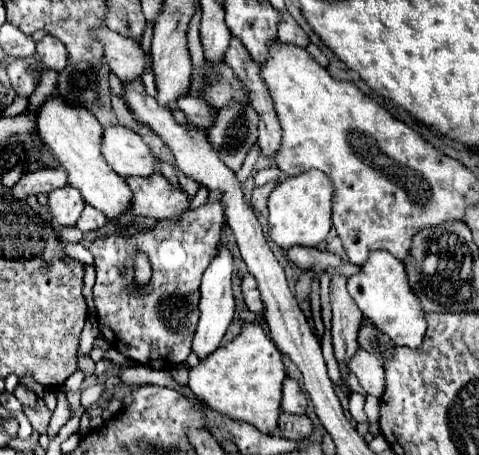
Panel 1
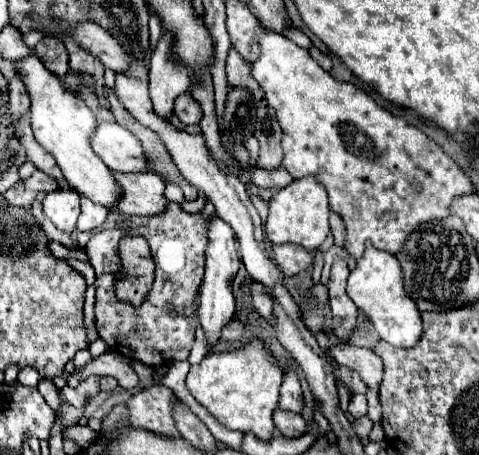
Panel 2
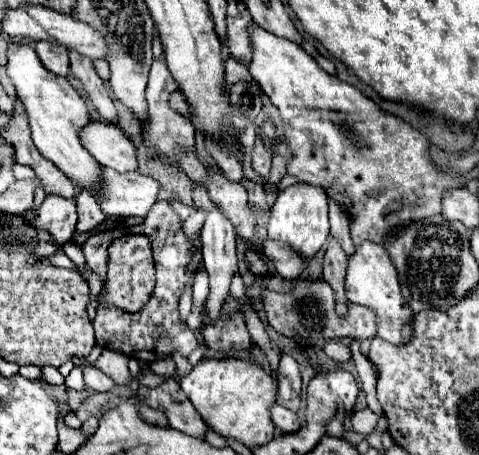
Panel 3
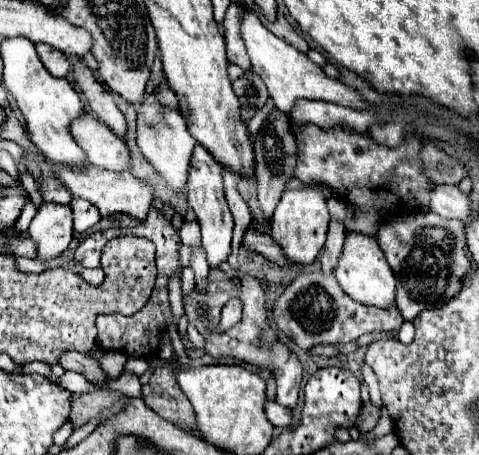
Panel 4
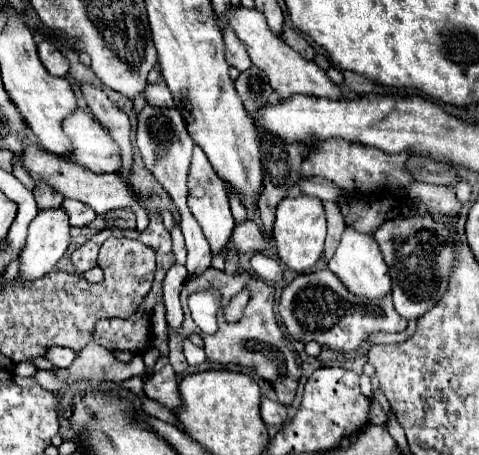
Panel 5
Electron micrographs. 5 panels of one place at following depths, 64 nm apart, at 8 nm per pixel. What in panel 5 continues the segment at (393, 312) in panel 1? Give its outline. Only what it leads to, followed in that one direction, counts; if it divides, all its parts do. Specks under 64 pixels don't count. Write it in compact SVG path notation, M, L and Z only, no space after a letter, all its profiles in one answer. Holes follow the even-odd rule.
M348 226L344 230L342 240L340 240L340 246L338 246L336 254L332 256L332 260L328 262L328 268L340 278L340 282L354 296L368 298L368 300L380 300L380 298L384 298L384 296L388 296L392 292L390 272L388 272L388 266L386 266L386 262L382 258L382 252L380 252L374 236L360 234L352 226Z

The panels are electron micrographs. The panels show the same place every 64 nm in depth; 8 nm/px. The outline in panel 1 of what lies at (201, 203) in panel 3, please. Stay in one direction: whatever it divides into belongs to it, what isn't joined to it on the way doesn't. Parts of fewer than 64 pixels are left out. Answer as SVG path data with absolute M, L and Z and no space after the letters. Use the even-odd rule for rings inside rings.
M224 246L218 248L218 254L206 268L202 276L202 296L200 296L200 324L192 340L192 352L198 356L198 360L204 360L210 352L220 348L222 338L232 322L234 316L234 296L232 296L232 270L234 270L234 256Z

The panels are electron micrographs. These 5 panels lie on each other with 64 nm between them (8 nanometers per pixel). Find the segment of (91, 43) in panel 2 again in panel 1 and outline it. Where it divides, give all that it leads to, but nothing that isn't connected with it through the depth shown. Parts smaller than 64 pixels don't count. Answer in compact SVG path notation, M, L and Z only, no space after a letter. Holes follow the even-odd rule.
M100 28L100 32L96 32L96 40L104 44L104 58L122 82L130 84L132 80L140 80L144 76L148 60L142 50L142 42L124 38L108 28Z

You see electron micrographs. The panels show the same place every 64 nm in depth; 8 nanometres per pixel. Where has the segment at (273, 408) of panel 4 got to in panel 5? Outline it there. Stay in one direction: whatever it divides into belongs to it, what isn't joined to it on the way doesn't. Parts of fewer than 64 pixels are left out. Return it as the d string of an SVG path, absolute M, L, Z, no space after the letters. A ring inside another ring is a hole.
M264 398L264 400L262 400L262 418L264 418L264 422L266 422L268 426L274 426L274 424L280 426L280 424L286 422L288 410L286 410L286 406L282 406L280 402L272 402L272 400Z

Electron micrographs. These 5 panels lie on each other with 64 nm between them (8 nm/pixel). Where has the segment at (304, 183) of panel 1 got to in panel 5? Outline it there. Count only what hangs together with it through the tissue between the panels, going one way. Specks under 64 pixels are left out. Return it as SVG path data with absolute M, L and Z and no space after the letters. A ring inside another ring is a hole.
M298 194L296 198L284 198L276 210L276 220L272 228L272 238L278 248L278 256L284 264L288 264L296 272L310 270L316 260L324 252L324 238L326 238L326 218L322 200L308 194Z

